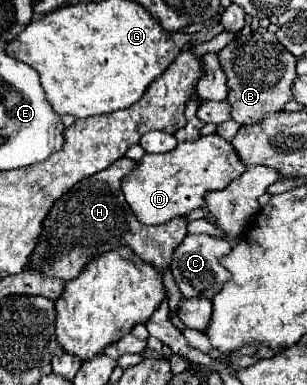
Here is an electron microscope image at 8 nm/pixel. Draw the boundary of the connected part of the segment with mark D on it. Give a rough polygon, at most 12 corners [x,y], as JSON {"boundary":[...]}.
{"boundary":[[212,133],[146,153],[122,193],[140,223],[204,207],[244,169]]}

